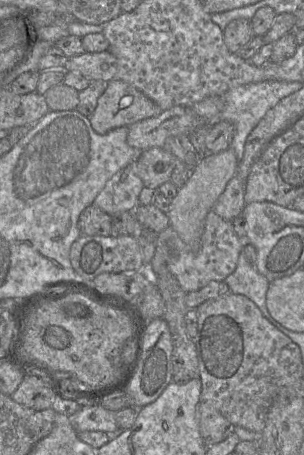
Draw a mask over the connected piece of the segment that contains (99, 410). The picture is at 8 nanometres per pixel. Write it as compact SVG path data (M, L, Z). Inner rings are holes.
M96 402L90 407L80 407L79 410L70 417L77 432L80 431L104 431L114 432L119 430L114 413Z

